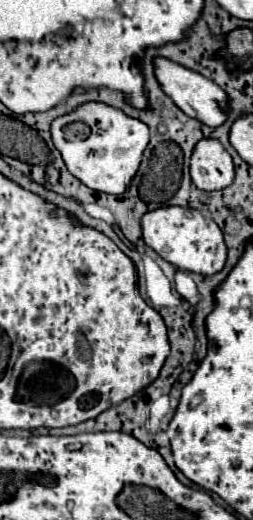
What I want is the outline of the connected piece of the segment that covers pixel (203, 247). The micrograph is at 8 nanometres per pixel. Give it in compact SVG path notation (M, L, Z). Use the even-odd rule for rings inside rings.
M160 207L142 217L144 241L162 259L172 263L182 271L192 271L198 275L214 275L222 271L226 263L226 243L220 227L214 219L204 217L200 211L184 207Z

